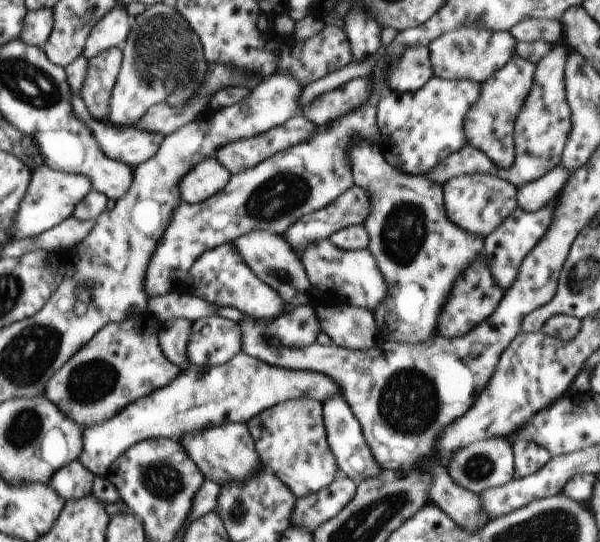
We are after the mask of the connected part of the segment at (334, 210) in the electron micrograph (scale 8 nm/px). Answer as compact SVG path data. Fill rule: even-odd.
M353 185L347 188L347 191L345 191L343 195L340 195L337 199L329 203L327 207L305 215L305 217L301 217L299 221L296 221L287 229L283 236L291 246L291 249L300 257L303 249L305 249L309 243L317 243L317 241L329 239L330 235L333 235L333 233L344 227L366 223L369 209L371 209L369 205L371 205L371 201L369 201L369 197L367 197L367 191L363 191L361 187Z

